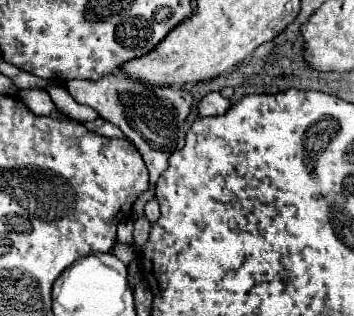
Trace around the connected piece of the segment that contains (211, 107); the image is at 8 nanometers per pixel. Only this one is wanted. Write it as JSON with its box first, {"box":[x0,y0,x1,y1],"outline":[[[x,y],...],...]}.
{"box":[198,93,230,117],"outline":[[[210,93],[202,97],[198,103],[198,117],[210,117],[210,115],[222,115],[230,107],[230,101],[224,99],[220,93]]]}

